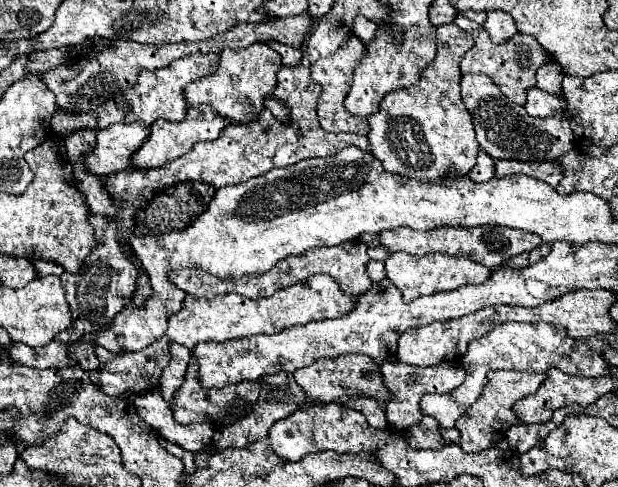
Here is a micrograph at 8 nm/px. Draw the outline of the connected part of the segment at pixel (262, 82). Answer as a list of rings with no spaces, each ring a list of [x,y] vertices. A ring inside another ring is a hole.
[[[253,43],[245,49],[223,49],[219,69],[209,77],[189,83],[183,95],[189,107],[205,103],[211,105],[219,117],[229,119],[233,125],[249,125],[261,117],[257,113],[263,111],[265,95],[269,95],[277,85],[275,73],[279,71],[279,67],[281,67],[281,55],[277,55],[277,51],[273,51],[267,43]],[[235,113],[255,113],[255,115],[235,115]]]

